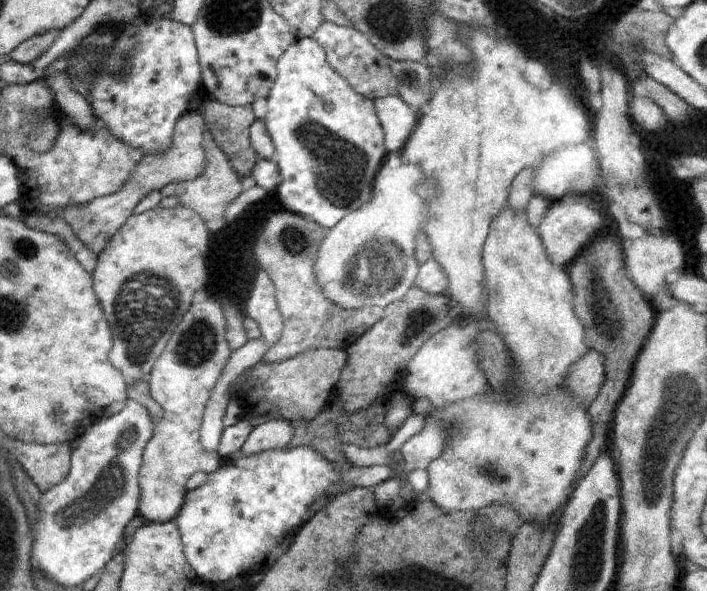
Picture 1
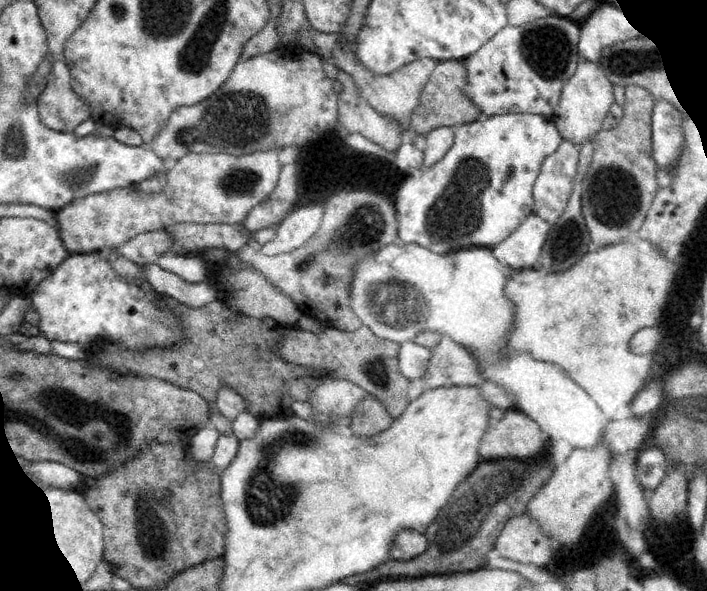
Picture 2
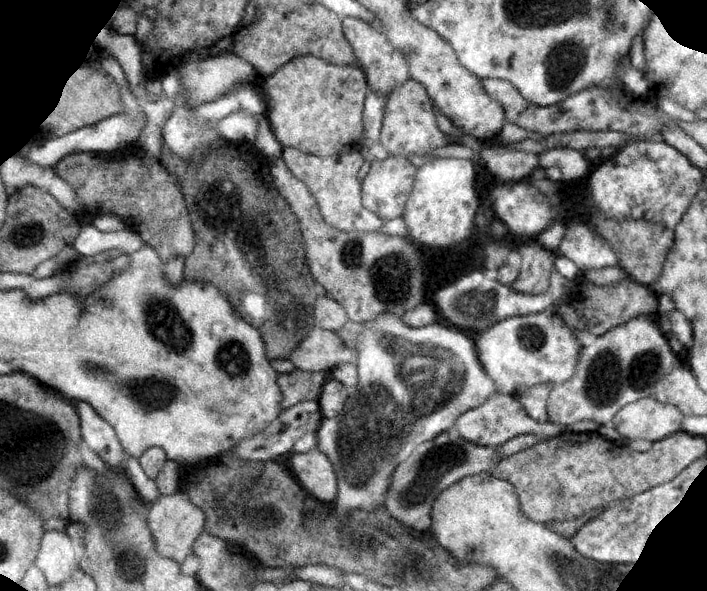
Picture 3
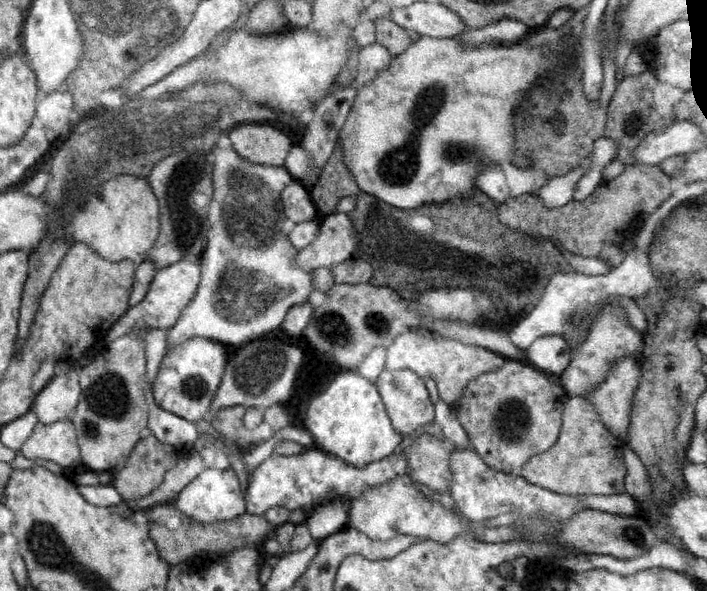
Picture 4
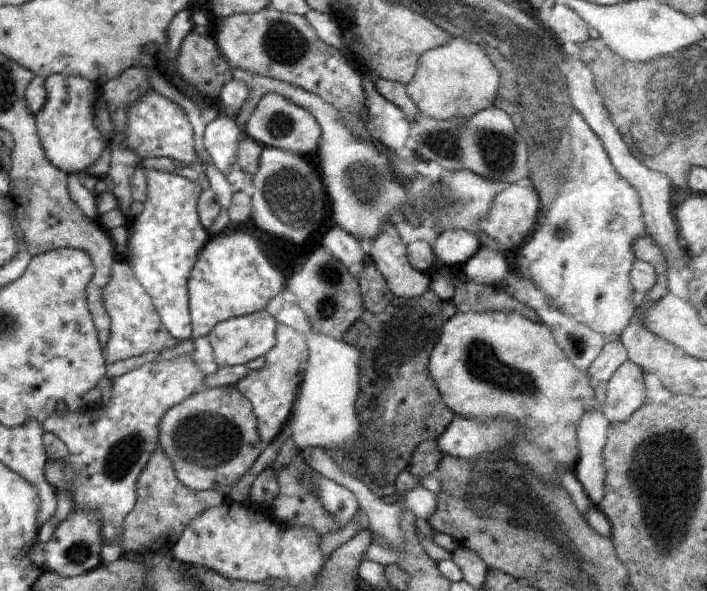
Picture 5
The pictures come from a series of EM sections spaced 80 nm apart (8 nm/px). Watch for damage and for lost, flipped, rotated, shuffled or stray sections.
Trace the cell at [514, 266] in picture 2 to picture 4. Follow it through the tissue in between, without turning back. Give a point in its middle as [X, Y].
[175, 285]

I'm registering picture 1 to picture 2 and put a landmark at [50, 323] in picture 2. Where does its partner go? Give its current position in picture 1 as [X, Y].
[228, 573]

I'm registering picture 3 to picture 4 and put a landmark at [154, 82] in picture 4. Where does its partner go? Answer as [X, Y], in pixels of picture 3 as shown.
[358, 588]

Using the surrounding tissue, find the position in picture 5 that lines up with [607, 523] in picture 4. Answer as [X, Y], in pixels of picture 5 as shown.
[100, 523]

